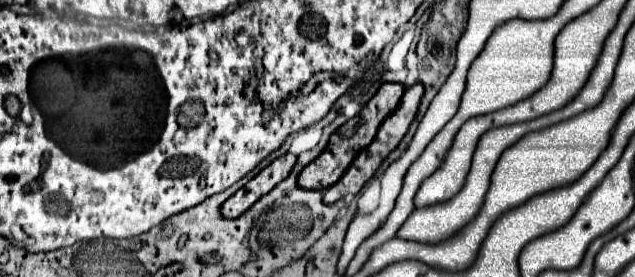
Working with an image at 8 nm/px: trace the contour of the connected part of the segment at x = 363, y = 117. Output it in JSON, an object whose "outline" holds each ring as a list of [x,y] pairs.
{"outline":[[[382,84],[378,88],[378,92],[370,98],[370,102],[360,110],[360,114],[354,116],[354,118],[350,118],[344,126],[340,126],[330,136],[330,142],[328,142],[326,150],[300,172],[298,186],[304,188],[304,190],[326,190],[328,186],[332,186],[334,182],[338,182],[340,176],[350,166],[350,162],[354,160],[354,156],[374,140],[380,122],[398,106],[398,102],[402,98],[402,92],[404,92],[404,84]]]}

